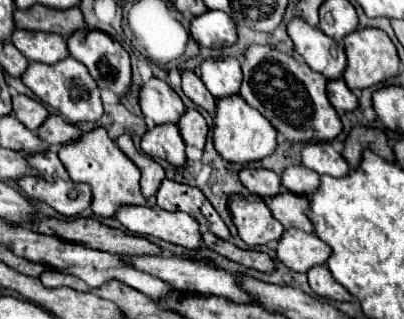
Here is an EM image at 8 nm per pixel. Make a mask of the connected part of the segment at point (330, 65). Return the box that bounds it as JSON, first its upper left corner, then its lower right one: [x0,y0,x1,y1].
[286,17,346,79]

